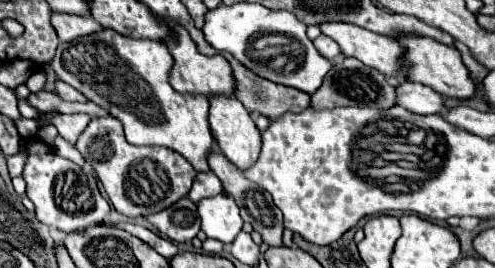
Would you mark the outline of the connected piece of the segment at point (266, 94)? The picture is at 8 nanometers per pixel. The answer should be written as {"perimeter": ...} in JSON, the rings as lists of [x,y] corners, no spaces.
{"perimeter":[[[222,52],[222,56],[232,66],[232,76],[236,80],[234,96],[250,114],[258,112],[268,120],[278,120],[284,112],[302,112],[310,106],[308,94],[254,74],[252,70],[242,66],[230,52]]]}

